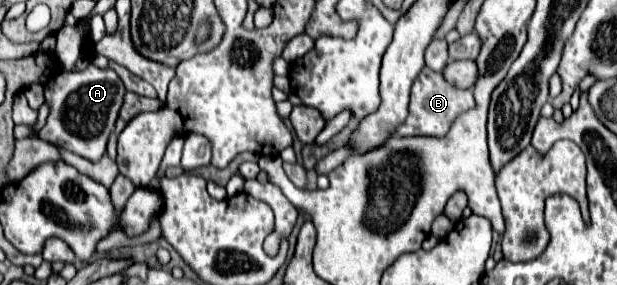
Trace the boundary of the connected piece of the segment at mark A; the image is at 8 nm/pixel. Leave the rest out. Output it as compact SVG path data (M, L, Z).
M89 64L85 70L59 72L45 84L45 100L51 106L51 114L47 124L39 130L39 138L61 144L91 162L99 162L107 152L107 140L115 128L125 92L121 78L111 68Z

